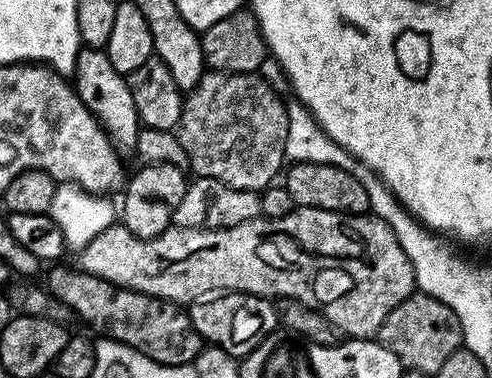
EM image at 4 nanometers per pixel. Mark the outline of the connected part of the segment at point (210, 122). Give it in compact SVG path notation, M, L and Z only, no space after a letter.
M204 72L201 80L194 88L186 91L183 100L183 111L179 117L177 133L181 140L181 148L185 148L185 156L187 157L187 165L190 173L195 178L208 178L209 180L221 180L221 184L229 184L229 188L239 188L241 190L253 190L262 192L276 181L275 178L280 177L281 171L287 162L287 153L285 152L285 140L289 136L289 116L284 99L279 99L280 91L276 87L267 83L266 77L254 74L220 74L218 72Z

